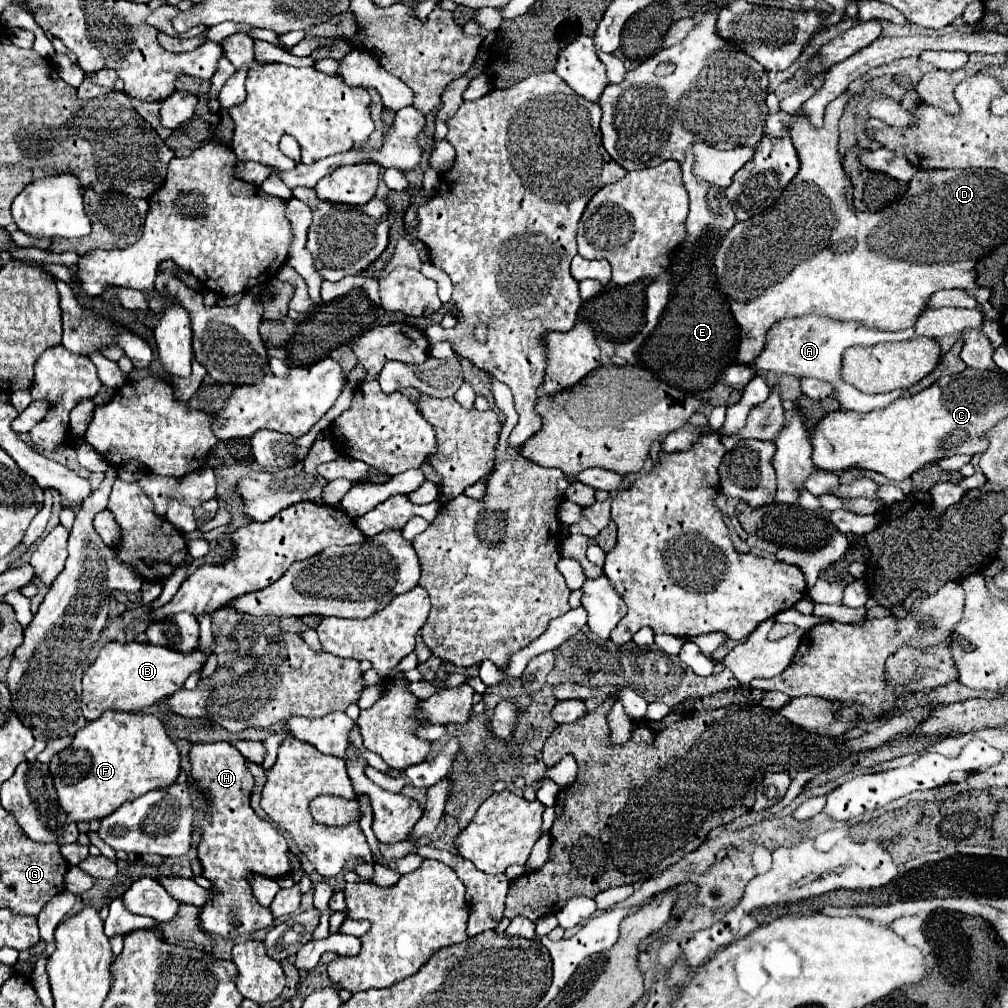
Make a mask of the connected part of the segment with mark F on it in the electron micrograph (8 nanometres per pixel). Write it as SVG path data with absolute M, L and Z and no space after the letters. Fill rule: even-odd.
M107 711L99 719L87 723L75 733L73 743L59 753L59 759L51 759L51 775L57 791L59 807L65 811L67 821L91 821L105 819L123 803L145 795L147 791L167 789L179 777L179 751L165 733L163 723L153 715L131 715L123 711Z

